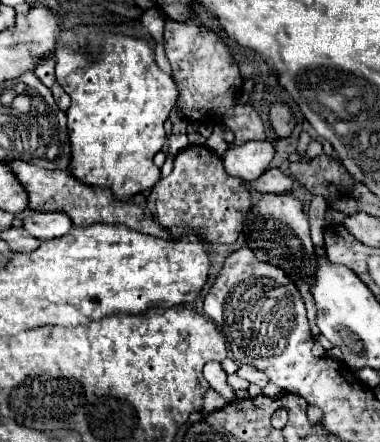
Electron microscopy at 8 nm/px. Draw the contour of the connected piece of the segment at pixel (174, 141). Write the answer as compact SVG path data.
M172 134L172 136L168 138L168 144L170 144L170 152L168 152L168 154L170 154L170 156L176 156L176 154L188 144L186 134L180 134L180 136L174 136L174 134Z

